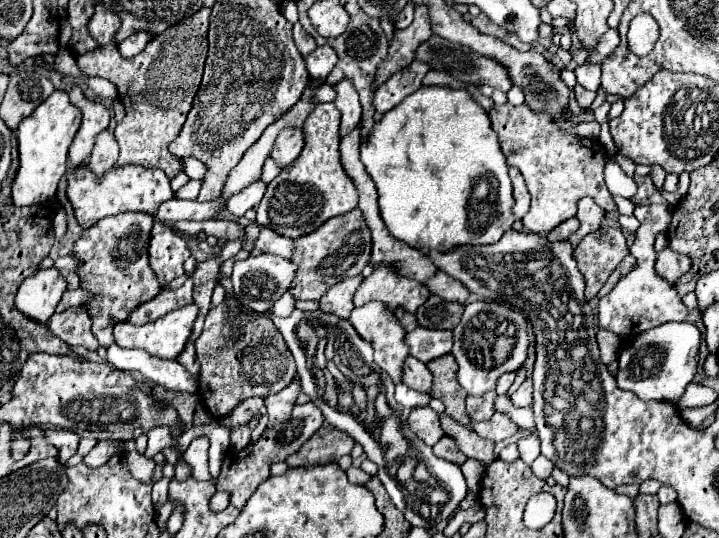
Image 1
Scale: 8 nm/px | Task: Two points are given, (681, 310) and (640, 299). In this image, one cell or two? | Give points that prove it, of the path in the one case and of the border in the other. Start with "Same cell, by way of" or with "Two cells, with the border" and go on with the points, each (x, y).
Same cell, by way of (661, 302)

